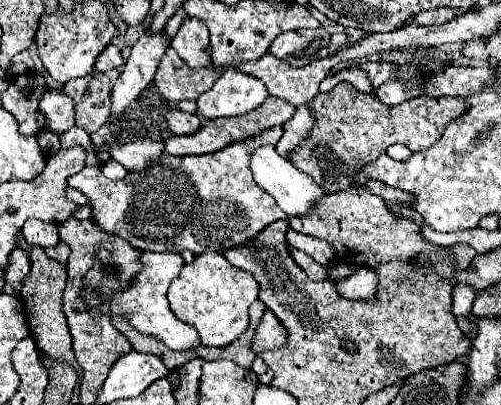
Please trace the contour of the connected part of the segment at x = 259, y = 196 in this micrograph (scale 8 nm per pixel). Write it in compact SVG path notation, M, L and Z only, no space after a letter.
M301 104L295 112L295 116L281 126L273 126L269 130L263 130L263 134L257 134L253 138L247 138L245 142L233 142L227 148L221 148L213 154L203 156L163 156L161 162L141 170L141 172L129 172L123 180L109 180L101 174L99 166L85 166L79 174L69 176L69 186L83 192L91 206L91 220L99 230L117 234L131 242L137 250L149 250L149 252L177 252L189 250L193 254L203 252L225 252L229 248L243 246L245 242L253 240L265 226L269 226L275 220L285 218L285 212L277 206L275 198L267 194L265 190L257 188L253 182L253 172L249 170L249 154L261 144L275 146L277 152L283 152L291 156L293 148L297 148L313 128L315 118L309 110L309 104Z

